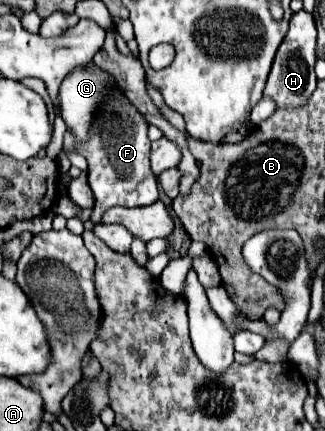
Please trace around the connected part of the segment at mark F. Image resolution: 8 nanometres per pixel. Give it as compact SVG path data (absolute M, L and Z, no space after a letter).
M116 95L96 115L90 141L78 147L80 155L88 161L88 185L94 191L96 205L92 209L92 223L100 223L102 215L110 207L146 207L158 201L158 183L150 169L150 139L148 123L132 107L132 103Z

